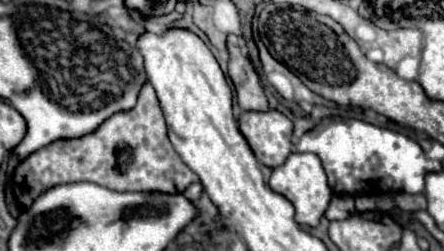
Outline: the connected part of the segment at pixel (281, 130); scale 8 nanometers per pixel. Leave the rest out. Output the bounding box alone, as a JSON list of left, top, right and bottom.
[239,111,293,169]

